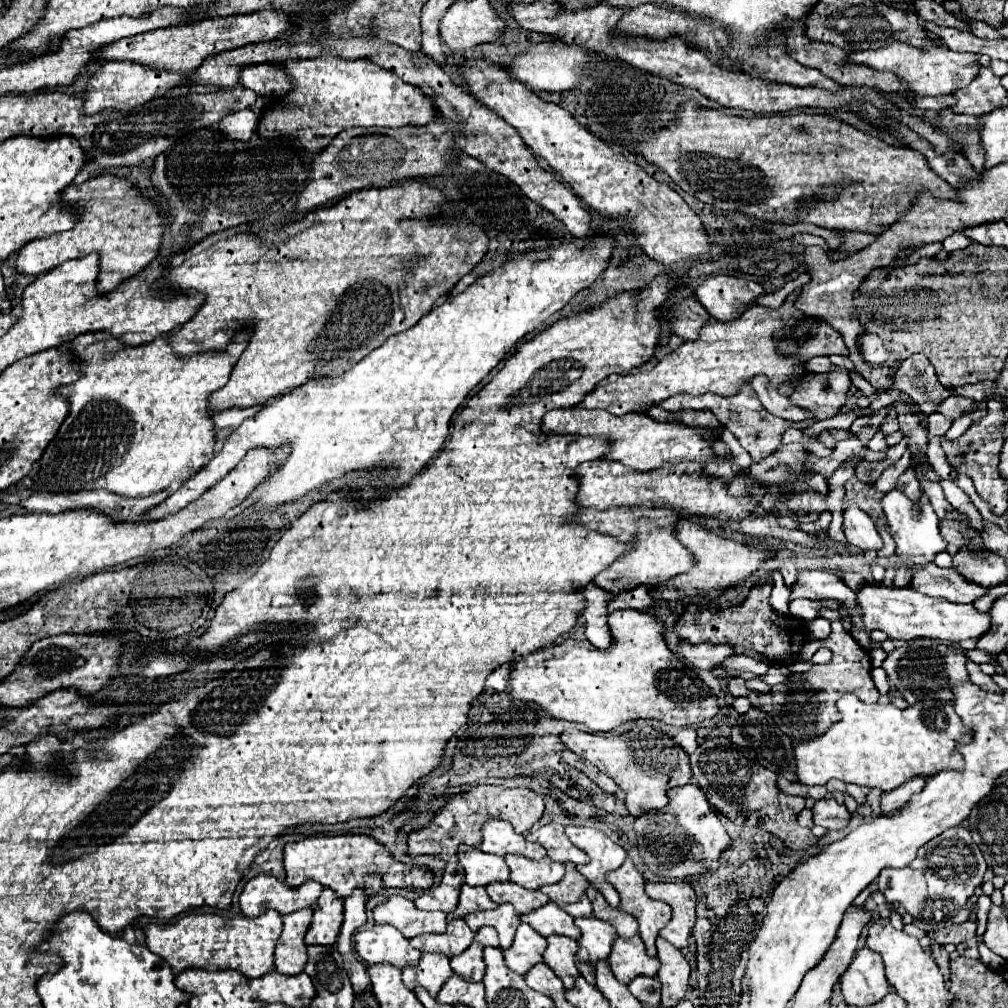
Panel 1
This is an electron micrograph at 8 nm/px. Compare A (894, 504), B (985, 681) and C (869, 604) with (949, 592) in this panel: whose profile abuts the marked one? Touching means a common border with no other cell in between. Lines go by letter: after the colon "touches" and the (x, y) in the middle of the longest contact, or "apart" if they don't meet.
A: touches (918, 567)
B: apart
C: touches (939, 597)

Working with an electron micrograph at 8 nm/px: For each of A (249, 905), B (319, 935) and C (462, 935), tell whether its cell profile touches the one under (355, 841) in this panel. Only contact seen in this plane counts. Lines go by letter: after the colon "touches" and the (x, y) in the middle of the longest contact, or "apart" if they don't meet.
A: touches (304, 882)
B: touches (334, 892)
C: apart

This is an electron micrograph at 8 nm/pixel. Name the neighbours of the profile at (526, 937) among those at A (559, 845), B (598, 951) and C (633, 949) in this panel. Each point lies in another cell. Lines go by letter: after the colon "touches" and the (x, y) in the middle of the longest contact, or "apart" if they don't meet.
A: apart
B: apart
C: apart

